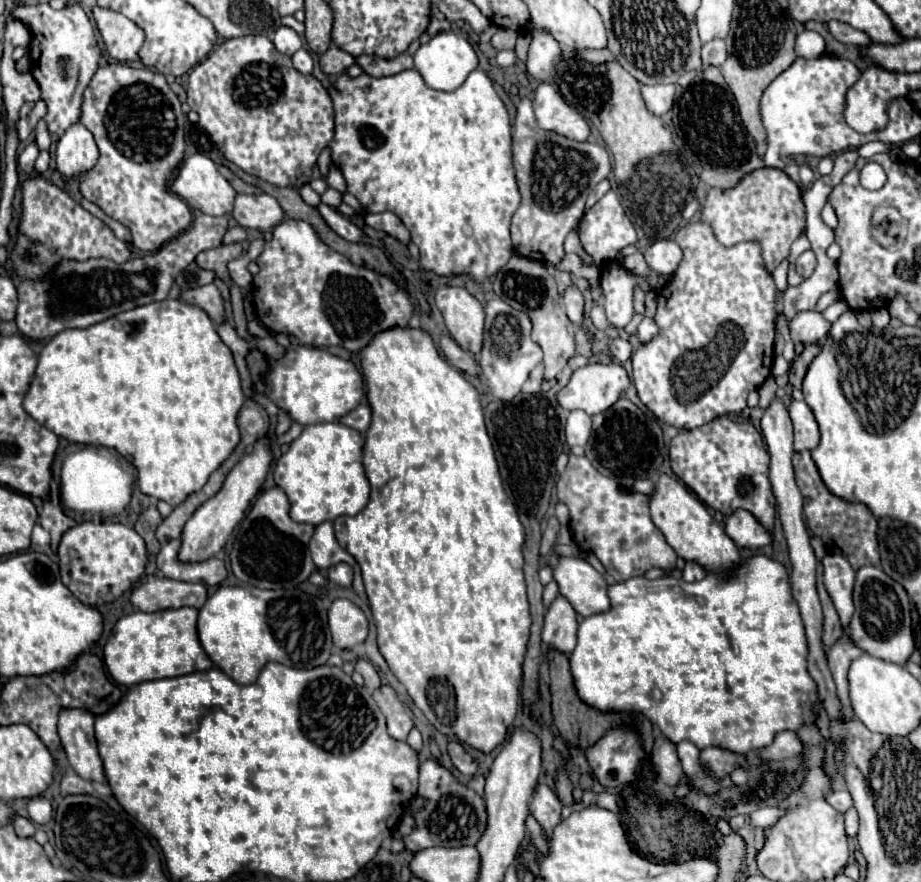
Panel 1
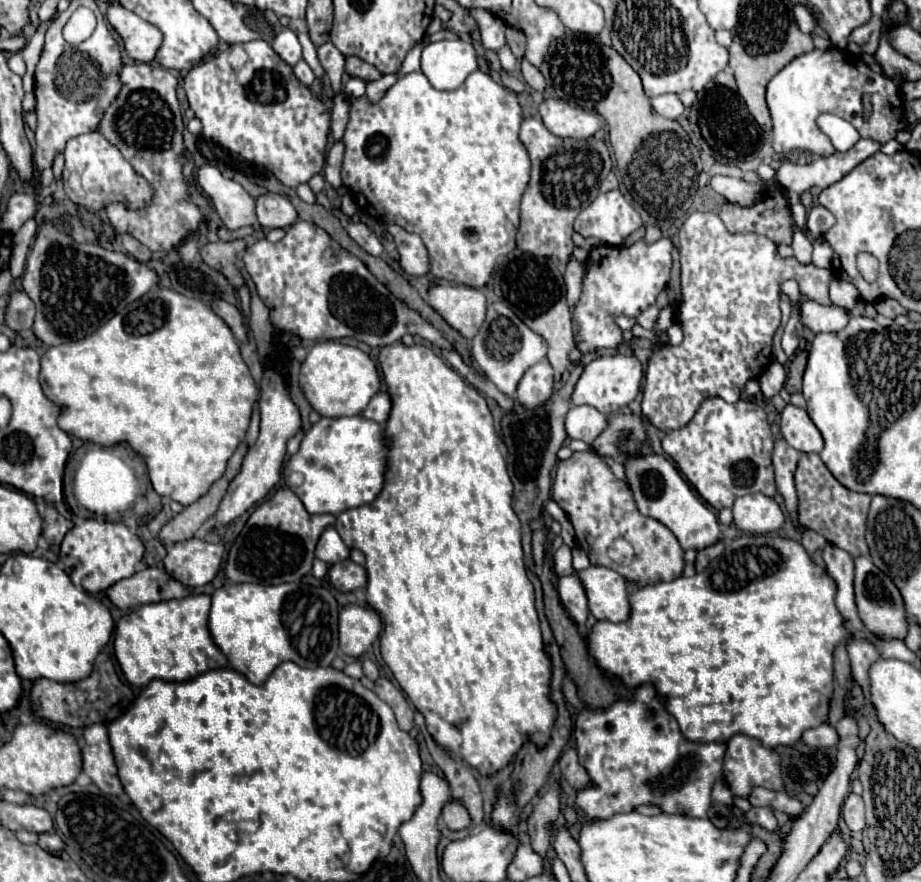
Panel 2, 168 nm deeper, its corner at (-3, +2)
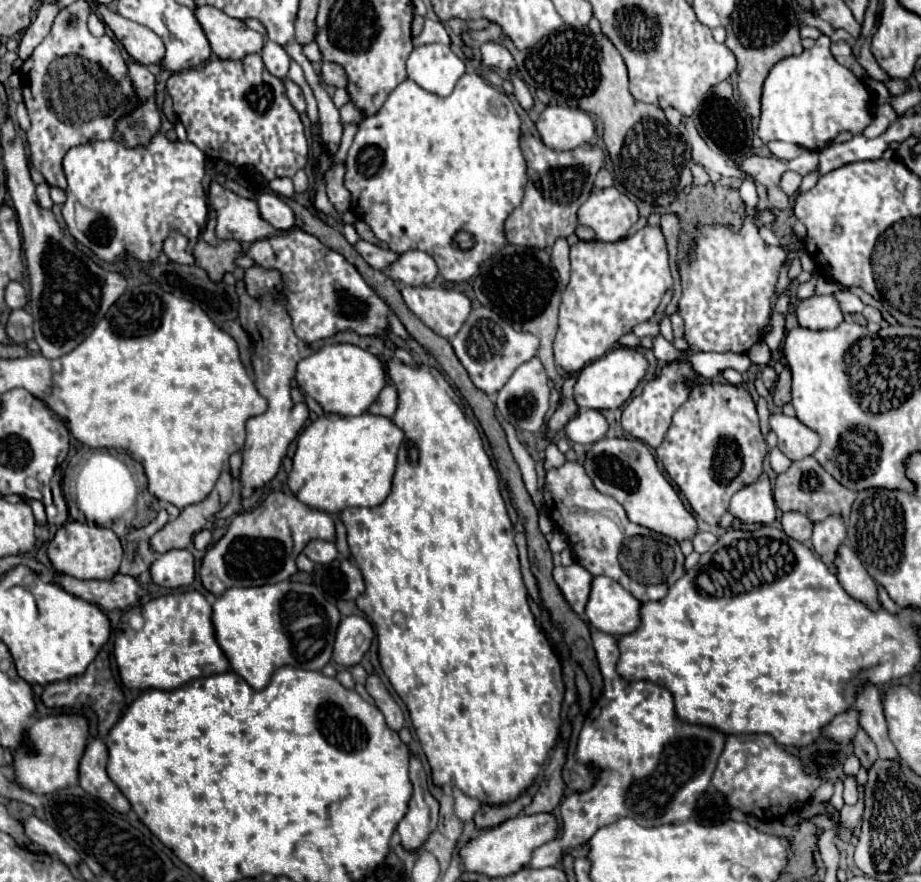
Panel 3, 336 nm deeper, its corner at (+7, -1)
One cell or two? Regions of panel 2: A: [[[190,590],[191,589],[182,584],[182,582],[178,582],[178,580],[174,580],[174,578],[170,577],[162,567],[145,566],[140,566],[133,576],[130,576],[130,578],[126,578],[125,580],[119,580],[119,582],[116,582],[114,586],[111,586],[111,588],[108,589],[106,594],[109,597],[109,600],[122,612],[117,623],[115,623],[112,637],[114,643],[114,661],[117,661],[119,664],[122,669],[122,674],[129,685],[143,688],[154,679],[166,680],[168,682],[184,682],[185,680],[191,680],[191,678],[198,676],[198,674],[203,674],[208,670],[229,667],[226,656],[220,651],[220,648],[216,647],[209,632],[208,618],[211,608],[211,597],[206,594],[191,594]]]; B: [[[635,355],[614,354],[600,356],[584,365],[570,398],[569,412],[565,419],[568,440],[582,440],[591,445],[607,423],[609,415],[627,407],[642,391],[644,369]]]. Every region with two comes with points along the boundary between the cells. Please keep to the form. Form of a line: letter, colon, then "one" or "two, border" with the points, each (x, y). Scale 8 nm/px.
A: two, border (191, 594), (180, 598), (145, 603), (122, 613)
B: two, border (571, 406), (579, 404), (591, 405), (606, 417)

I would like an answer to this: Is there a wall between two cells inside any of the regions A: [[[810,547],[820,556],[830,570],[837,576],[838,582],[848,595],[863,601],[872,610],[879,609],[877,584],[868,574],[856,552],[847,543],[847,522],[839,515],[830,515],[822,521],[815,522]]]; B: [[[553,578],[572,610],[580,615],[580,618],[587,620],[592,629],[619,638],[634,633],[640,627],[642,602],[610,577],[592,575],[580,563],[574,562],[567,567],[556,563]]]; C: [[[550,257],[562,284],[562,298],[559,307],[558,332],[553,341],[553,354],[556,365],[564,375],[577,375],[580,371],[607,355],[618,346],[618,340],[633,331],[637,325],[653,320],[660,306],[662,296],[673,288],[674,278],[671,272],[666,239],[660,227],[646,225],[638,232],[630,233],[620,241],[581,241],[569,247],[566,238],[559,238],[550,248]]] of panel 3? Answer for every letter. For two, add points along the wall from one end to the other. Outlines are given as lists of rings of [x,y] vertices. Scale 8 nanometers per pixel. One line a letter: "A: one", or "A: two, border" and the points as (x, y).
A: two, border (846, 542), (842, 543), (835, 550), (832, 558), (835, 573)
B: two, border (595, 576), (591, 581), (589, 597), (584, 607), (584, 618)
C: two, border (569, 247), (568, 260), (570, 271), (567, 282), (563, 287)

